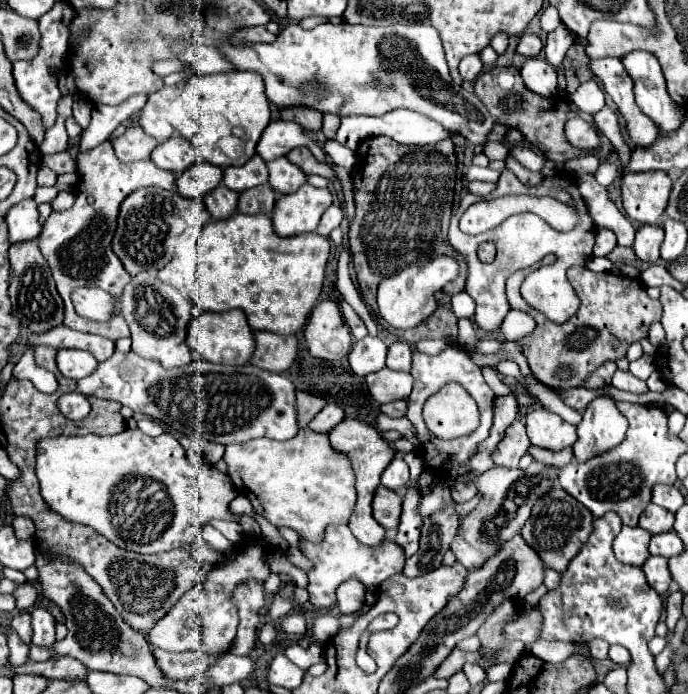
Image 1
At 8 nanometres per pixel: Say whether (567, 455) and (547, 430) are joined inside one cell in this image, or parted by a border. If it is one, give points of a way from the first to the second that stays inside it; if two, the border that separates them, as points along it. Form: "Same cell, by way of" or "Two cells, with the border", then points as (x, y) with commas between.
Two cells, with the border (530, 446), (543, 448), (549, 450), (550, 452), (562, 451), (565, 450), (567, 447), (572, 447)

